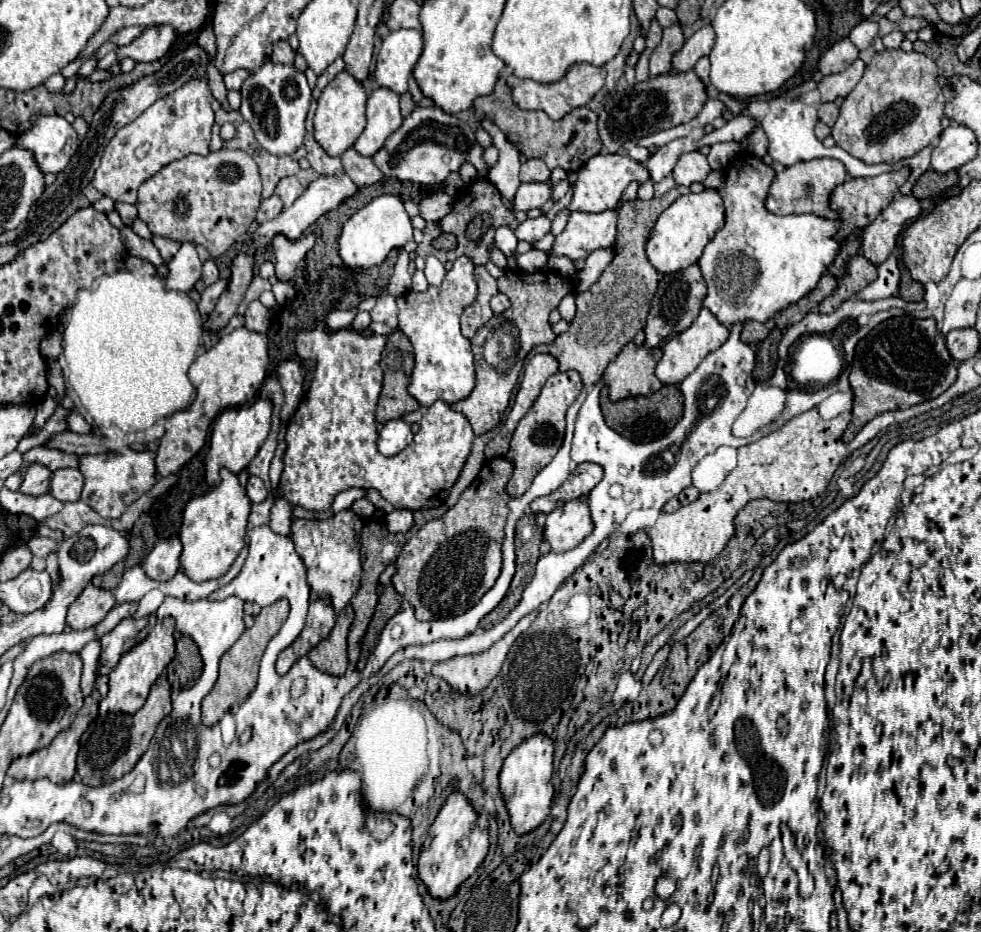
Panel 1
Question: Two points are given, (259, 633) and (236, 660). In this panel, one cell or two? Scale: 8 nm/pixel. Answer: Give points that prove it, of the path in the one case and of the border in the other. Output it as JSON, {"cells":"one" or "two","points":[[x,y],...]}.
{"cells":"one","points":[[249,648]]}

